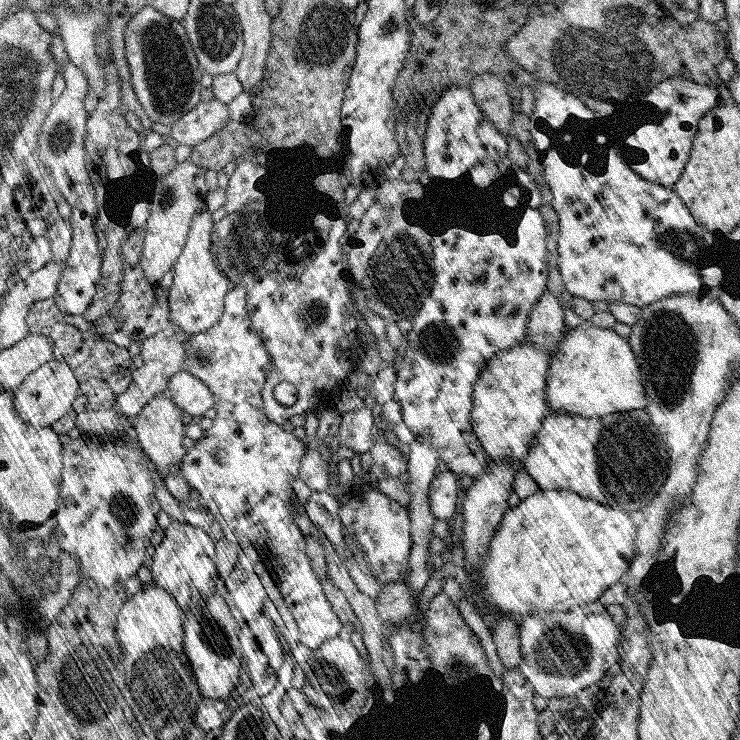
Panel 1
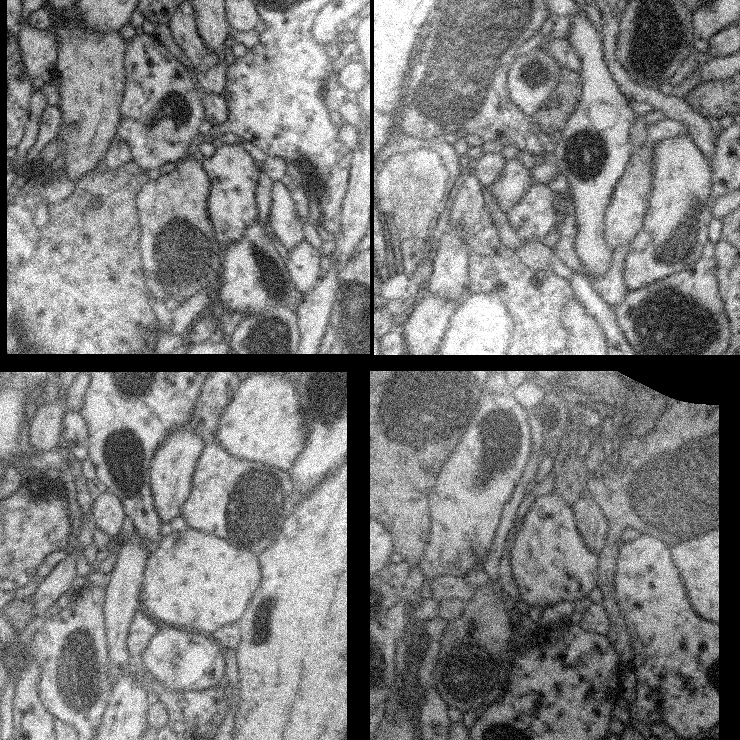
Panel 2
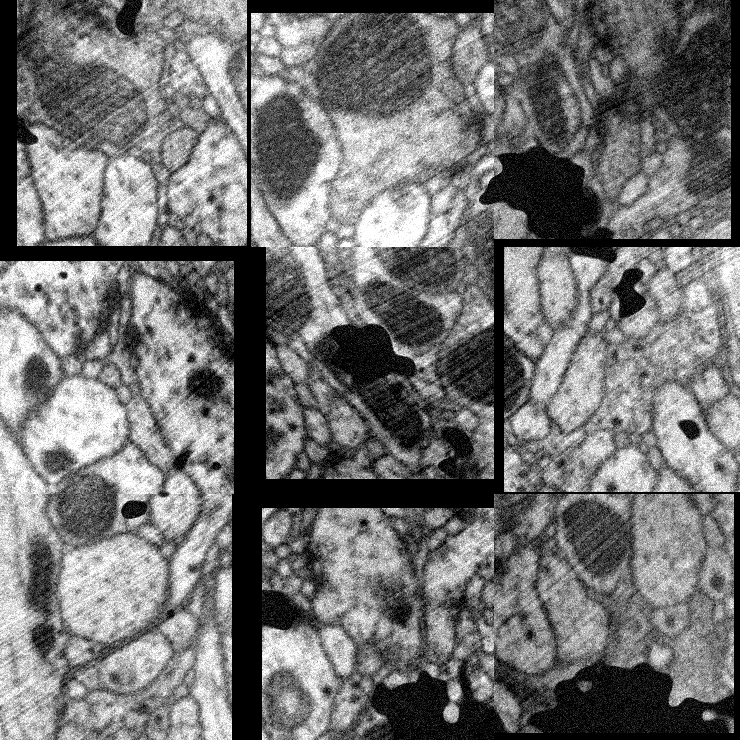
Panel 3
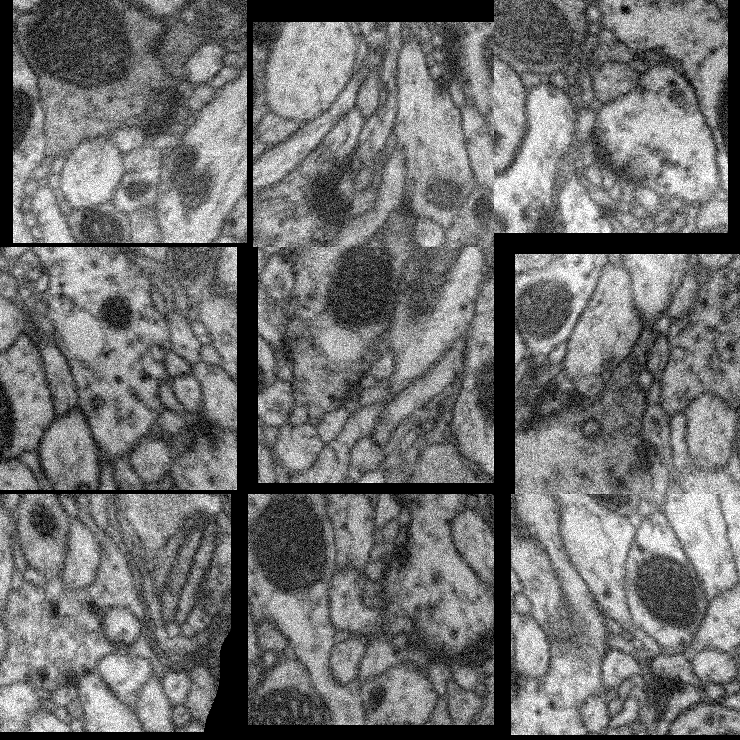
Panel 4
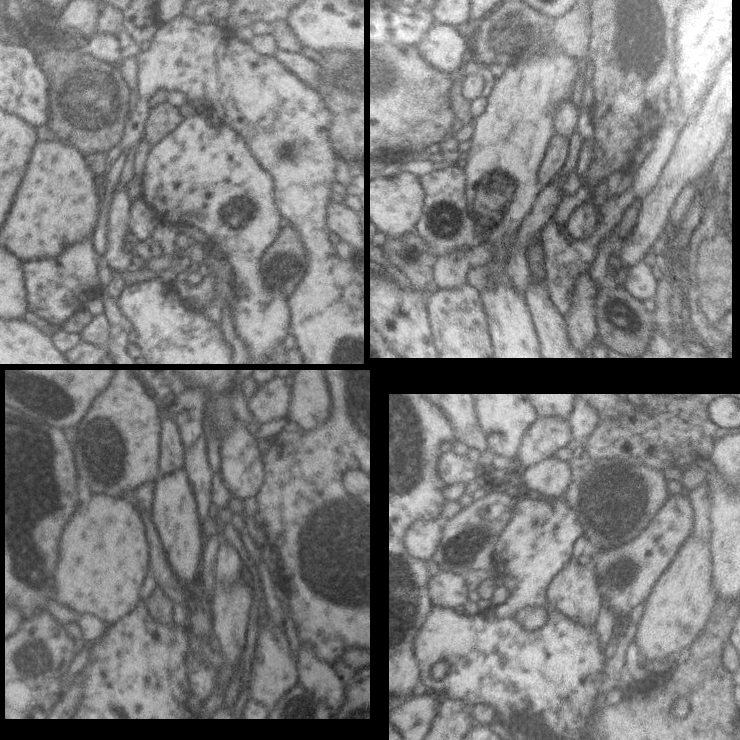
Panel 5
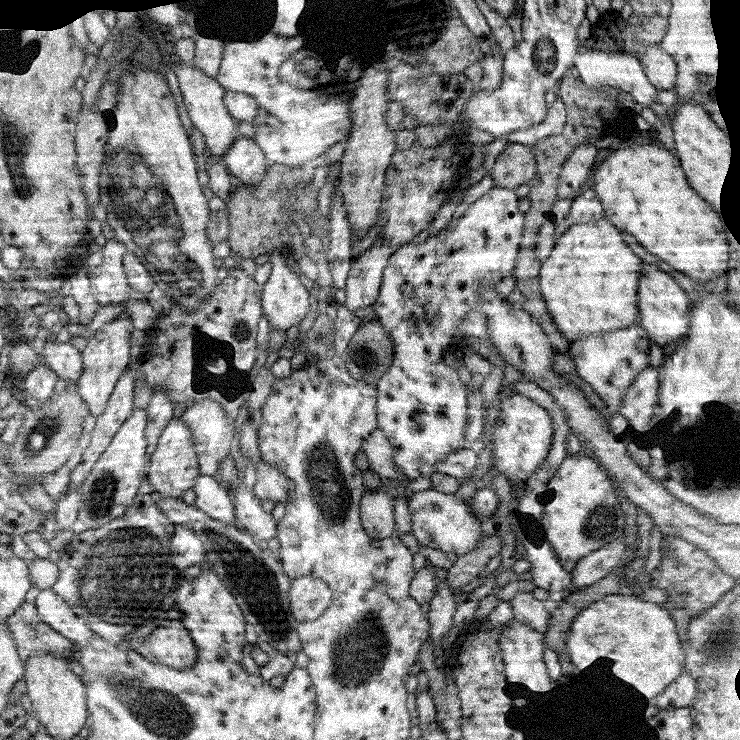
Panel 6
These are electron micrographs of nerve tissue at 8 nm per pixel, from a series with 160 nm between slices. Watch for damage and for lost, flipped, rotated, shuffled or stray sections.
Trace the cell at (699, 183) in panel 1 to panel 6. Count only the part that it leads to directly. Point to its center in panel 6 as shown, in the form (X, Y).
(642, 190)

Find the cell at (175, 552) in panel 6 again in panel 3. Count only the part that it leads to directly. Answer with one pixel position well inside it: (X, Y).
(531, 422)

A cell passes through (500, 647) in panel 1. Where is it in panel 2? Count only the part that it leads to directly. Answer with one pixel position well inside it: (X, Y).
(140, 628)

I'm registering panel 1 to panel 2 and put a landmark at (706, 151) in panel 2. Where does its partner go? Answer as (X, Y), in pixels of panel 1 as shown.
(220, 194)

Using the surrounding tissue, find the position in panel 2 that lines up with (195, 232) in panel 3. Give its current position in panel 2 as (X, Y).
(568, 605)

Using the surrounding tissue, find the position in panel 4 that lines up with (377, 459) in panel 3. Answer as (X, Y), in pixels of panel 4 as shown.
(557, 687)

